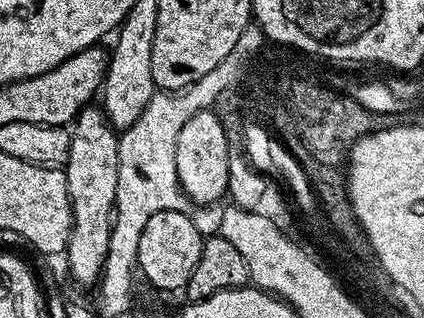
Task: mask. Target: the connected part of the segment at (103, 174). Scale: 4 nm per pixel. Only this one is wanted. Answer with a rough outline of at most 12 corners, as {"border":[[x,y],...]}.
{"border":[[99,105],[71,123],[66,259],[100,281],[118,192],[119,137]]}

